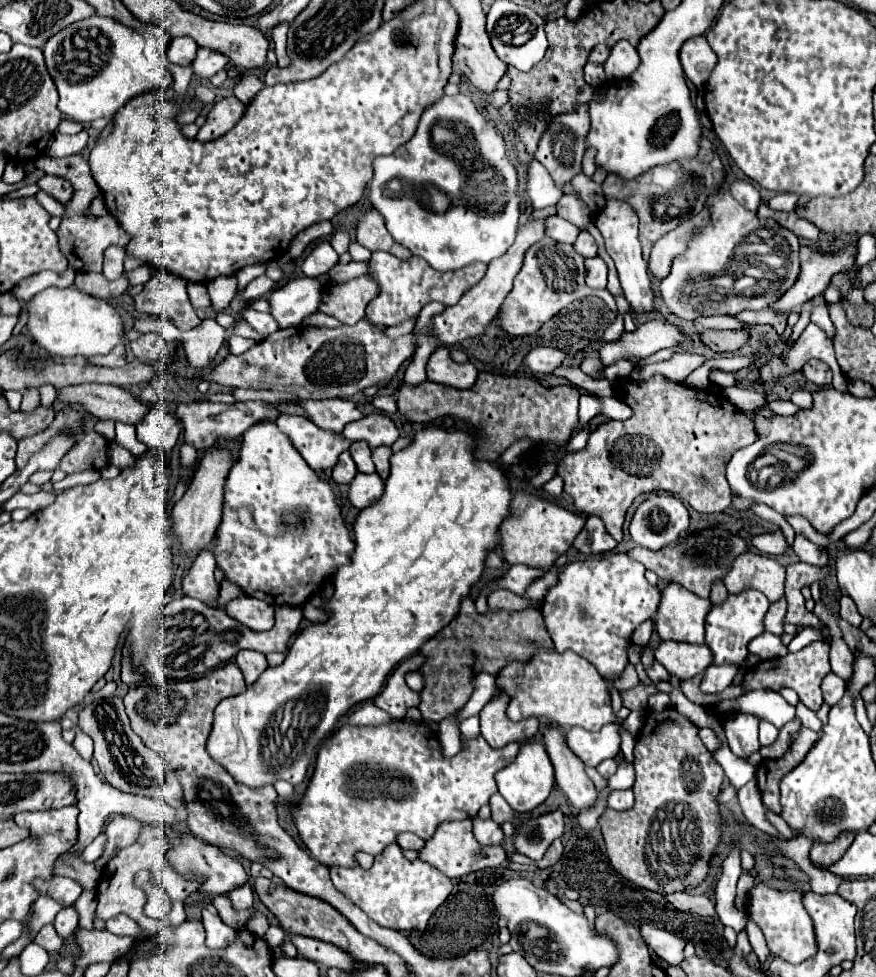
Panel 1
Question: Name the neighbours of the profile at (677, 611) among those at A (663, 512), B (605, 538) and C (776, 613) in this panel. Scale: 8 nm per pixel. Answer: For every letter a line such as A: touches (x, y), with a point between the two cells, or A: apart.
A: apart
B: apart
C: apart

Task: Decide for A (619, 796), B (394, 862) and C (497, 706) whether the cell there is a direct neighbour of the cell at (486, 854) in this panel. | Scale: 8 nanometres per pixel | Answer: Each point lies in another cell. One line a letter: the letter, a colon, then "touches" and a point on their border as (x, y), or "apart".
A: apart
B: touches (435, 867)
C: apart

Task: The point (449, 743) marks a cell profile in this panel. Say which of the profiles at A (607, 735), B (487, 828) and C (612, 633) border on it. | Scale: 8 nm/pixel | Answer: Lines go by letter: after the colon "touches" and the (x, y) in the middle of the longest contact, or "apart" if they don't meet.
A: apart
B: apart
C: apart

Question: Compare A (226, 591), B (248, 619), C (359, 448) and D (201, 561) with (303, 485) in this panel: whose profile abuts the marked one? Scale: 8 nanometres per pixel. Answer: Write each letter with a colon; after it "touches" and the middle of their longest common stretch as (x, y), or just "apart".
A: touches (236, 584)
B: touches (260, 599)
C: apart
D: touches (214, 557)

